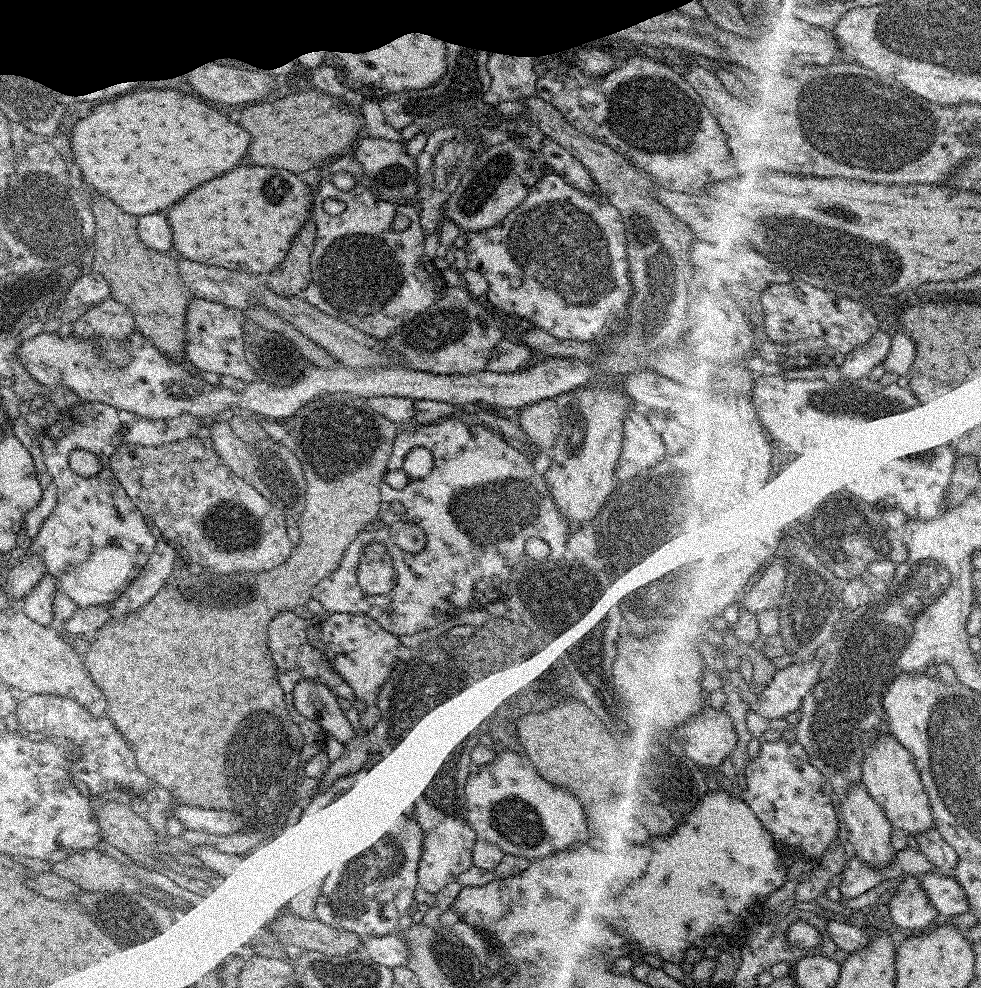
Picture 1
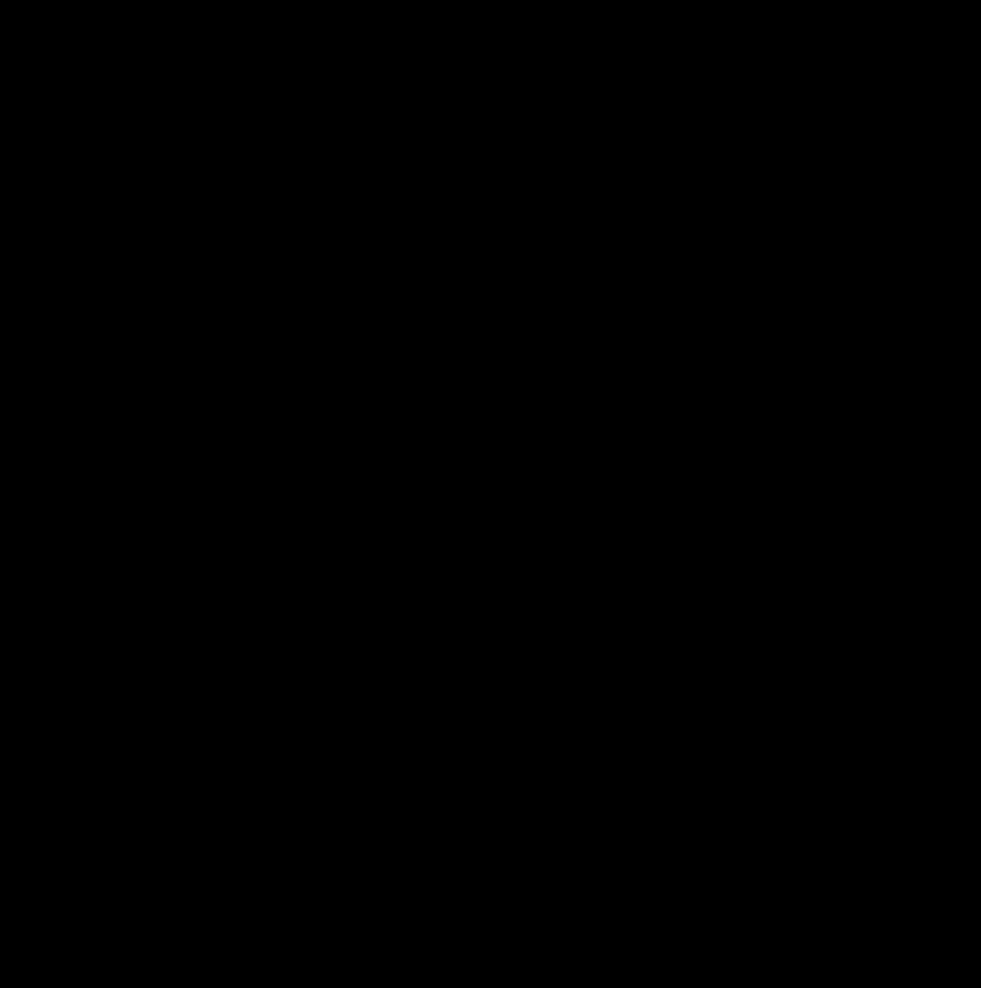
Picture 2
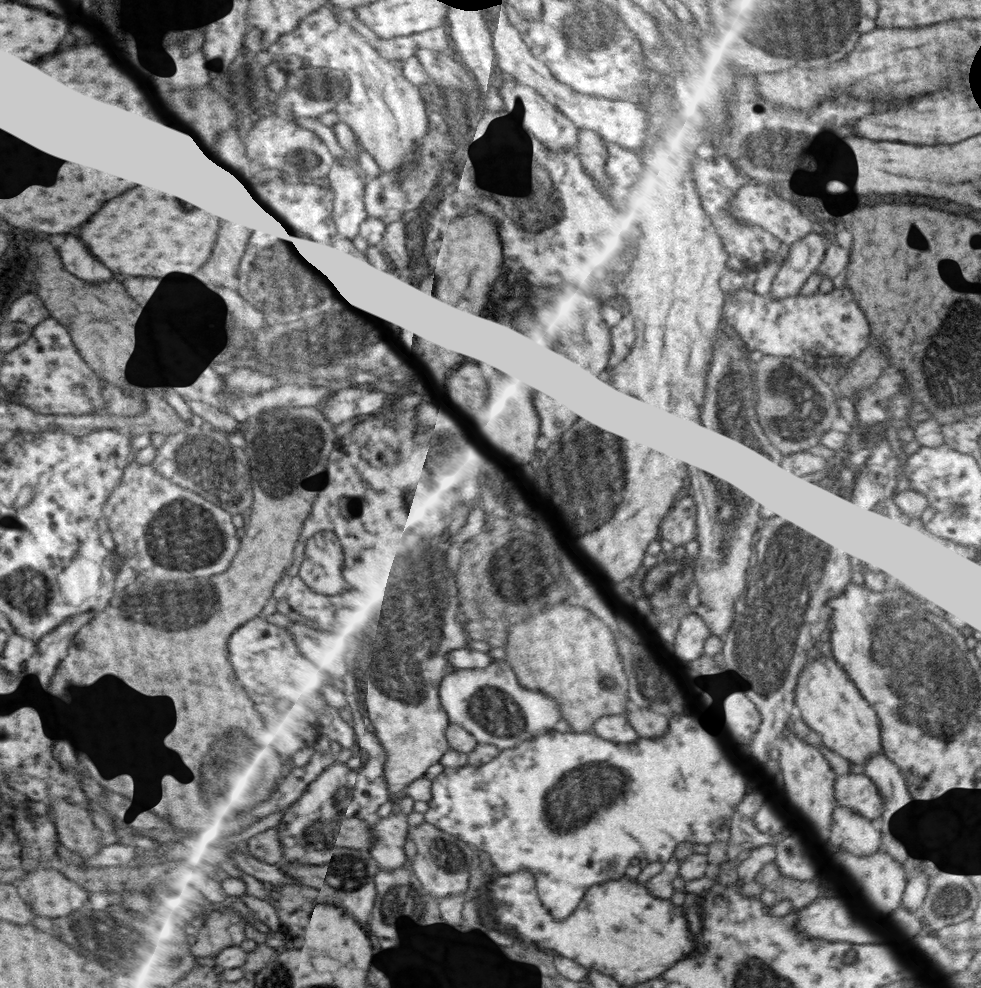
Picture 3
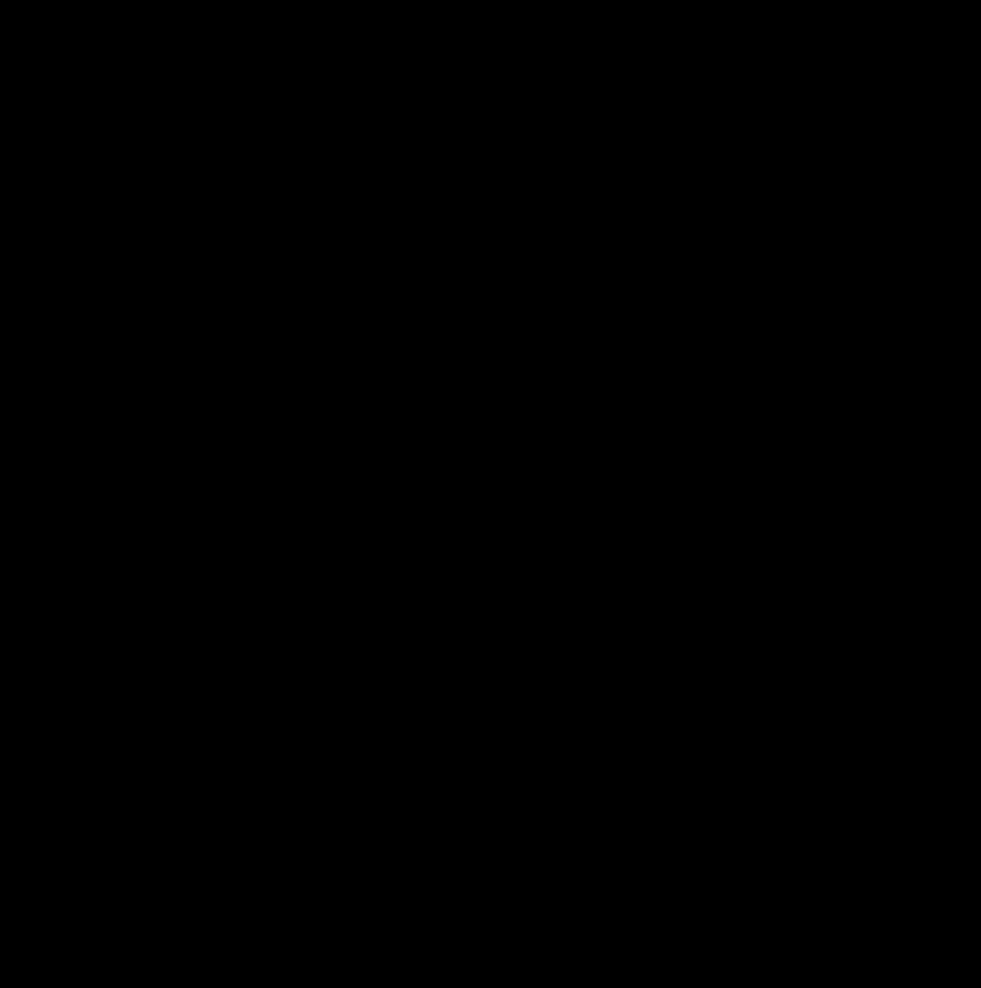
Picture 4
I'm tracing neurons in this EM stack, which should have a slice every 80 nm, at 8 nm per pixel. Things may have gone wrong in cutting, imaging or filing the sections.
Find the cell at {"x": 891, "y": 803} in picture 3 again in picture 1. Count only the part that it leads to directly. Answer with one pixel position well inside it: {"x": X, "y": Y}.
{"x": 942, "y": 857}

